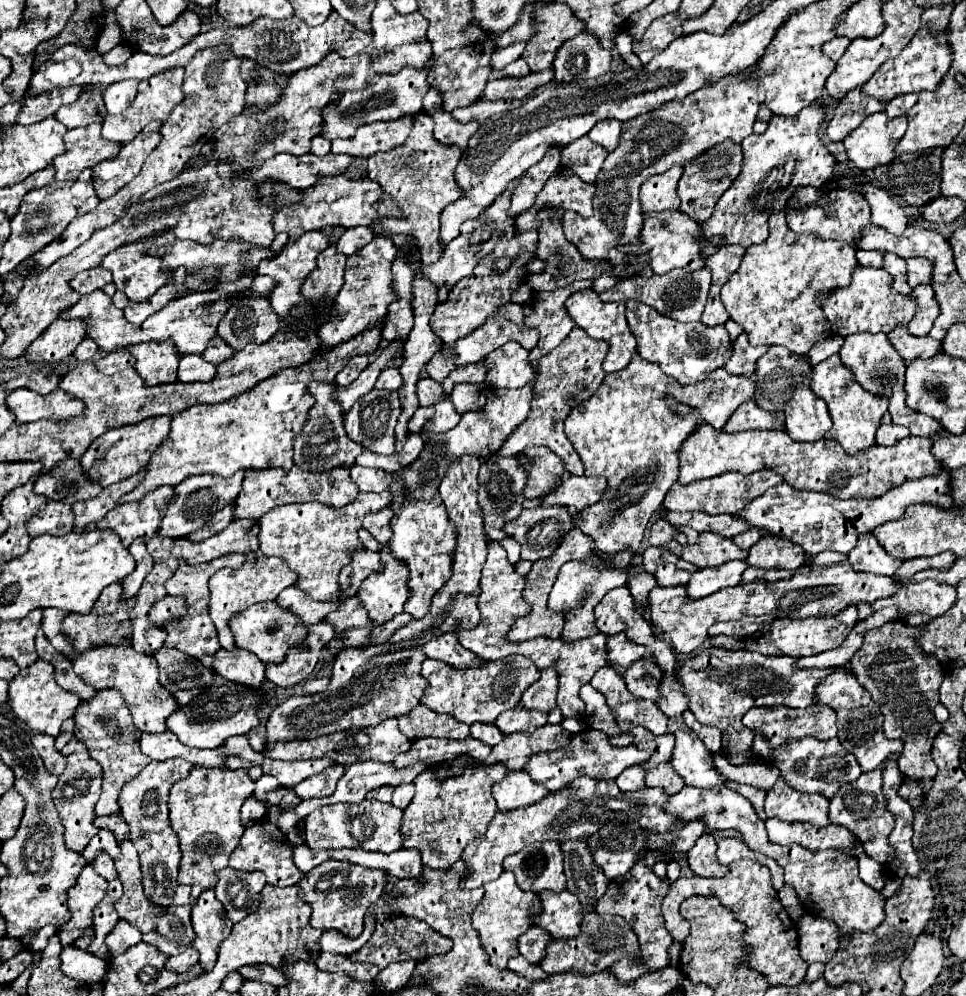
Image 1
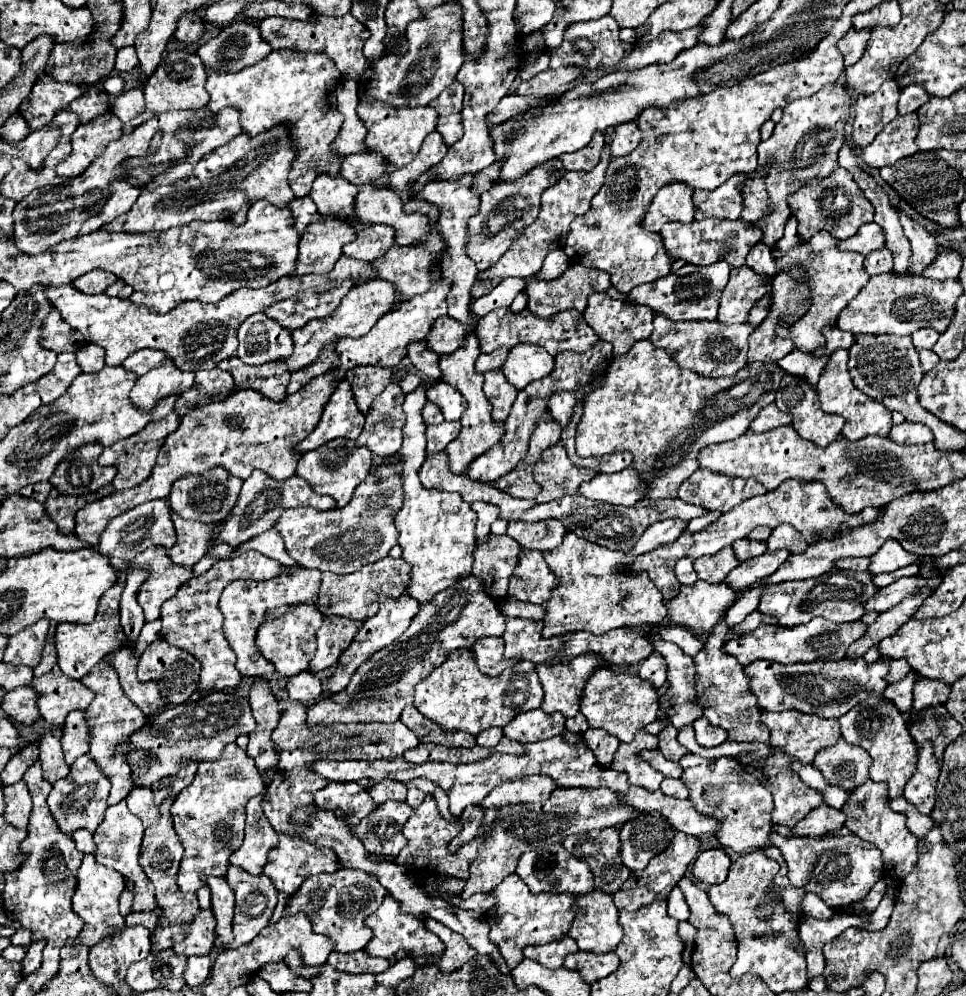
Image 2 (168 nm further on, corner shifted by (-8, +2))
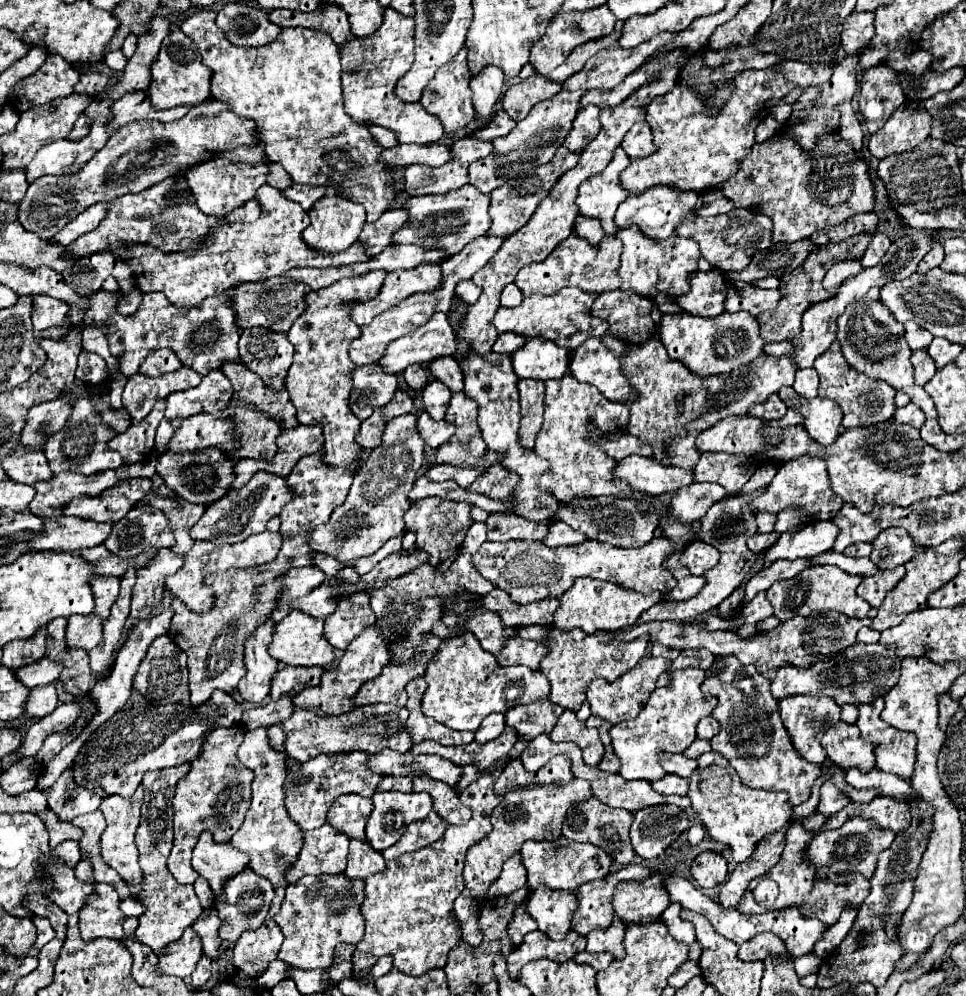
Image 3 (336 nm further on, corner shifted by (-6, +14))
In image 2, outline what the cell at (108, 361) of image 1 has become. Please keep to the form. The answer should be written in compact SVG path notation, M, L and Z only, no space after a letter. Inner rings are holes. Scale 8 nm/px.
M141 349L139 353L131 355L125 359L123 367L135 375L143 375L143 373L149 373L151 369L163 365L163 361L167 359L167 355L163 351L155 351L155 349Z

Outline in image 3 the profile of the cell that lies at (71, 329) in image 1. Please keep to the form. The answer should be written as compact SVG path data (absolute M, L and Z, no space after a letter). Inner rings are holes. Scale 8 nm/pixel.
M47 295L33 297L33 327L35 333L41 335L49 327L65 327L71 329L71 321L67 317L69 305L61 299L53 299Z

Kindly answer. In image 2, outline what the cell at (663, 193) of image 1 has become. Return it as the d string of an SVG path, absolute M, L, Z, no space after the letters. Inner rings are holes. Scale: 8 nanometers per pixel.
M671 183L659 189L653 197L651 207L641 219L641 225L651 233L661 233L661 227L669 221L691 223L693 221L693 201L691 187L683 183Z

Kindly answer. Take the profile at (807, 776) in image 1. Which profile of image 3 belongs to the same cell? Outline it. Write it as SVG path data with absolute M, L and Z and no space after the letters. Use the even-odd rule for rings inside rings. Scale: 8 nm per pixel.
M845 721L835 723L823 735L823 747L827 751L827 759L841 769L859 769L867 773L875 767L873 745L861 741L859 729Z

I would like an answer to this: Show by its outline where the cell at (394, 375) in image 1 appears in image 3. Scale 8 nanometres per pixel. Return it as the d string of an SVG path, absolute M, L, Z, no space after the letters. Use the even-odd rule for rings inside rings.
M409 365L409 369L403 371L403 377L411 389L421 389L429 381L429 375L421 365Z

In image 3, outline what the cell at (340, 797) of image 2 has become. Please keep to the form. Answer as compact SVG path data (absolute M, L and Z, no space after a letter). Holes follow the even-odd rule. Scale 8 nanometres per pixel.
M341 795L331 803L327 813L327 823L341 829L347 837L357 837L365 841L365 821L373 809L373 801L361 795Z

